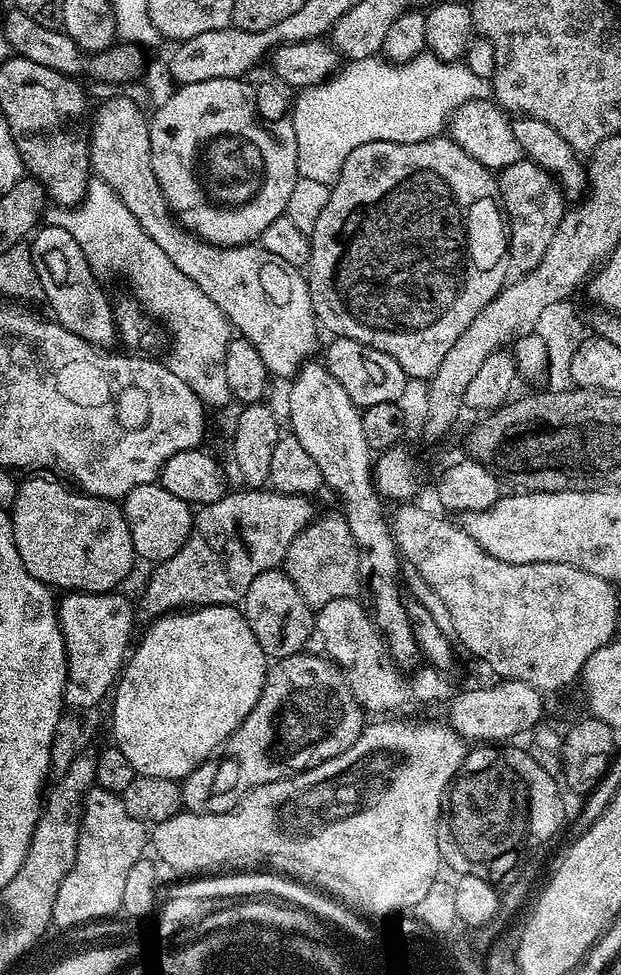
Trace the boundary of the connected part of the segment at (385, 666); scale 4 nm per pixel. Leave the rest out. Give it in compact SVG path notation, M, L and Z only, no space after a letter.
M347 596L321 604L315 609L316 621L312 627L312 637L308 640L312 655L324 656L340 668L365 713L391 713L388 712L391 708L400 708L407 702L408 695L424 704L436 704L444 699L447 701L453 695L454 687L452 688L451 682L447 680L448 676L437 668L417 667L411 673L412 685L408 685L408 680L404 677L407 675L392 661L388 645L381 636L380 629L376 627L369 609L358 601L359 599Z

